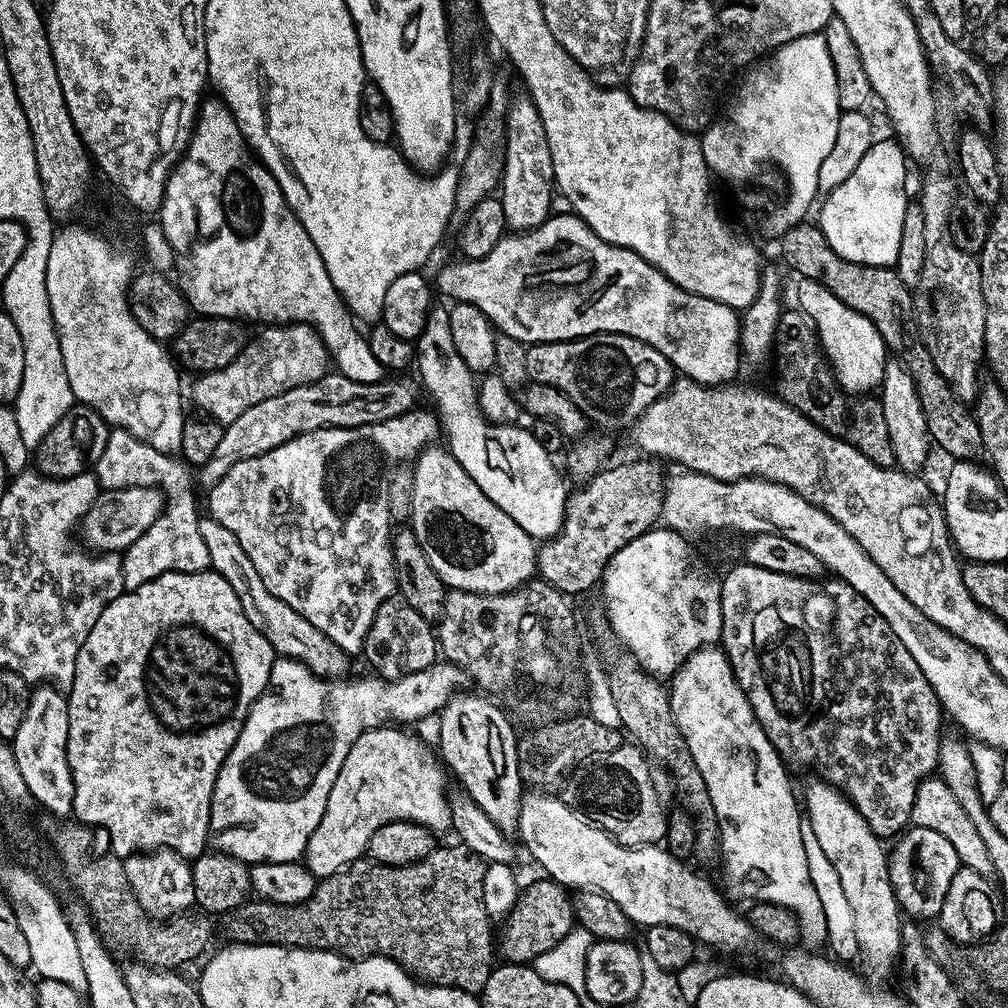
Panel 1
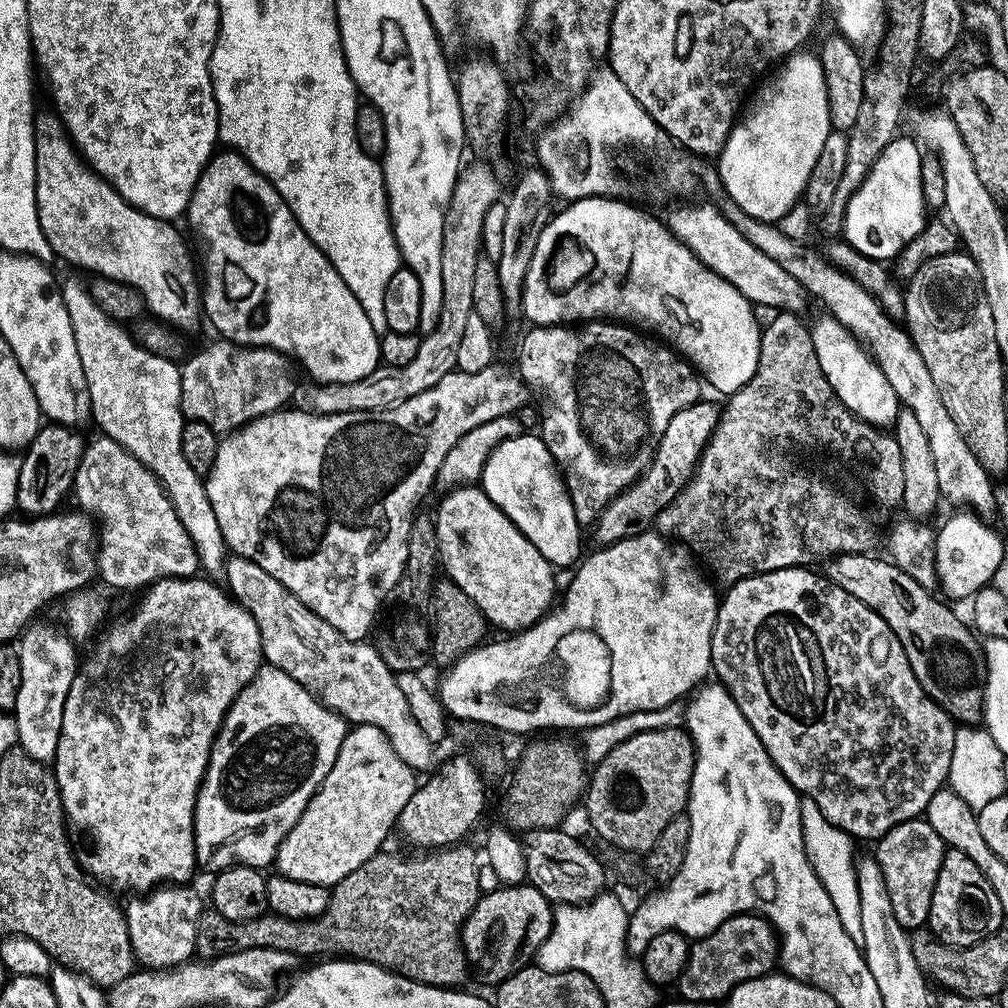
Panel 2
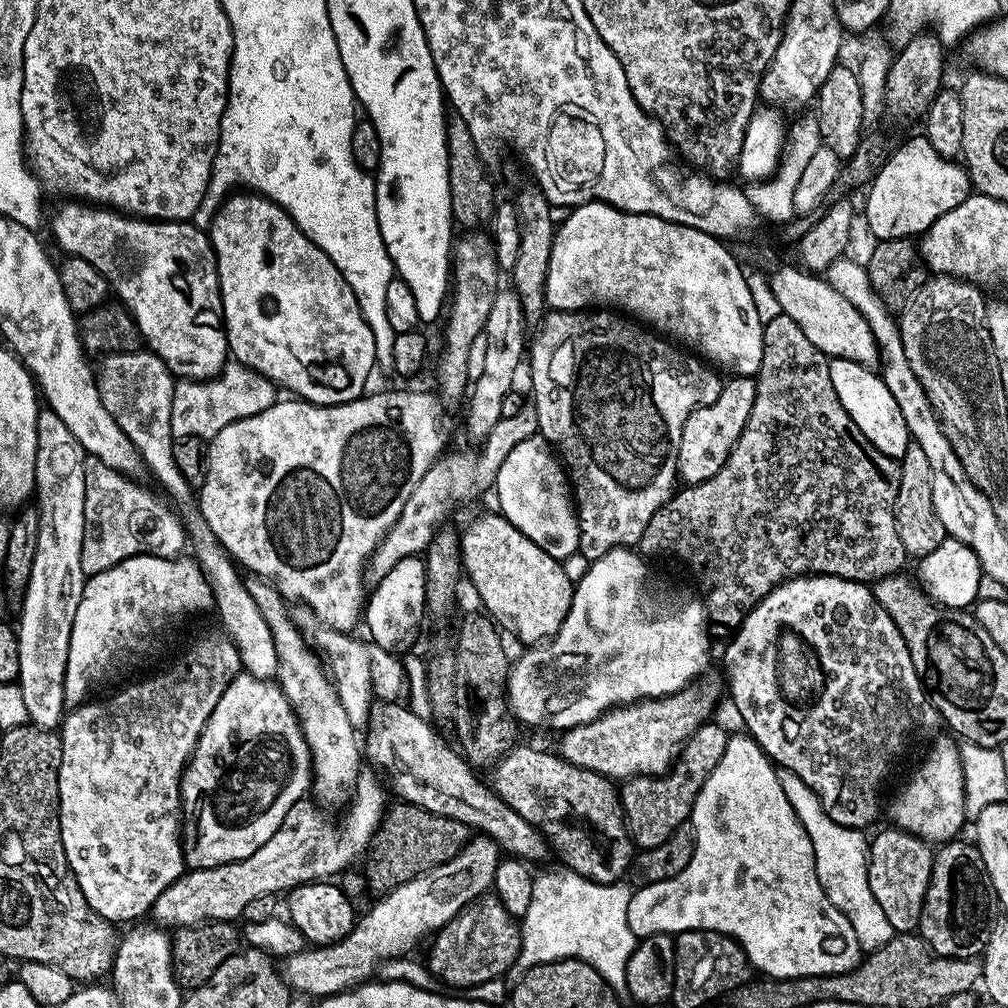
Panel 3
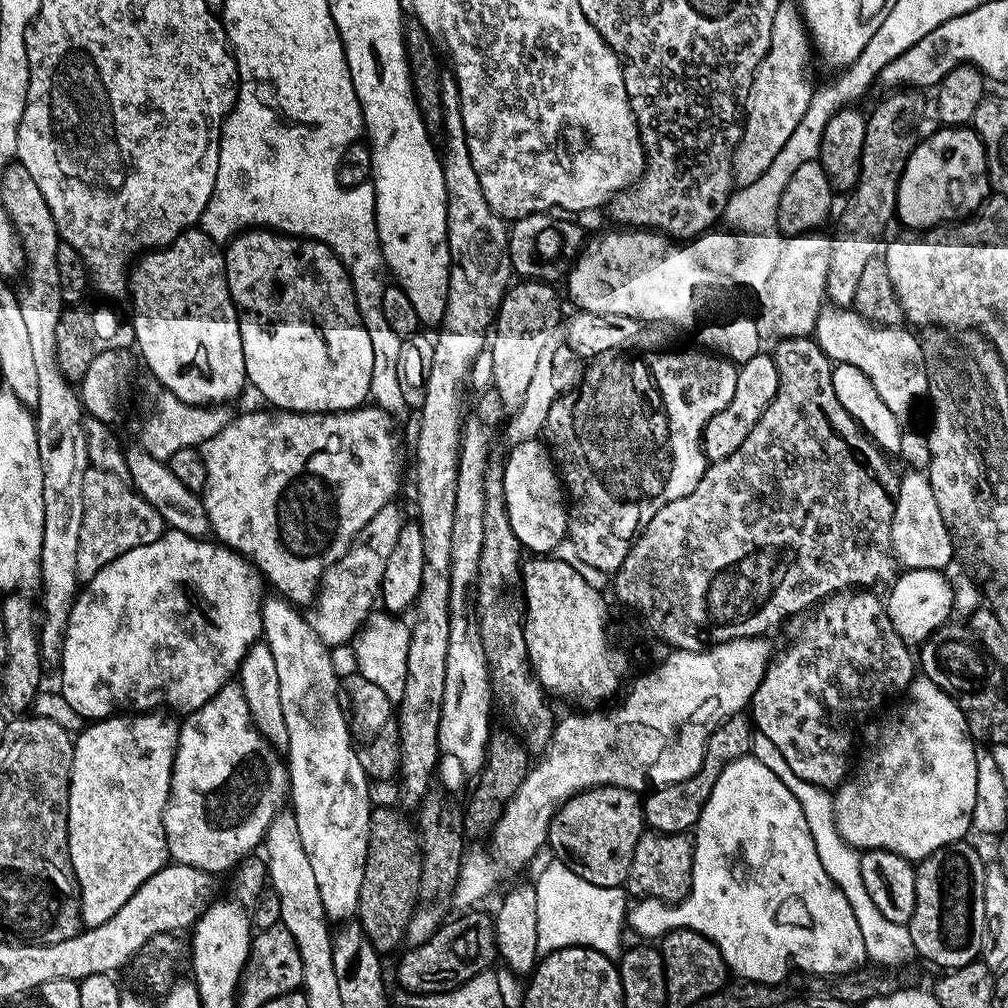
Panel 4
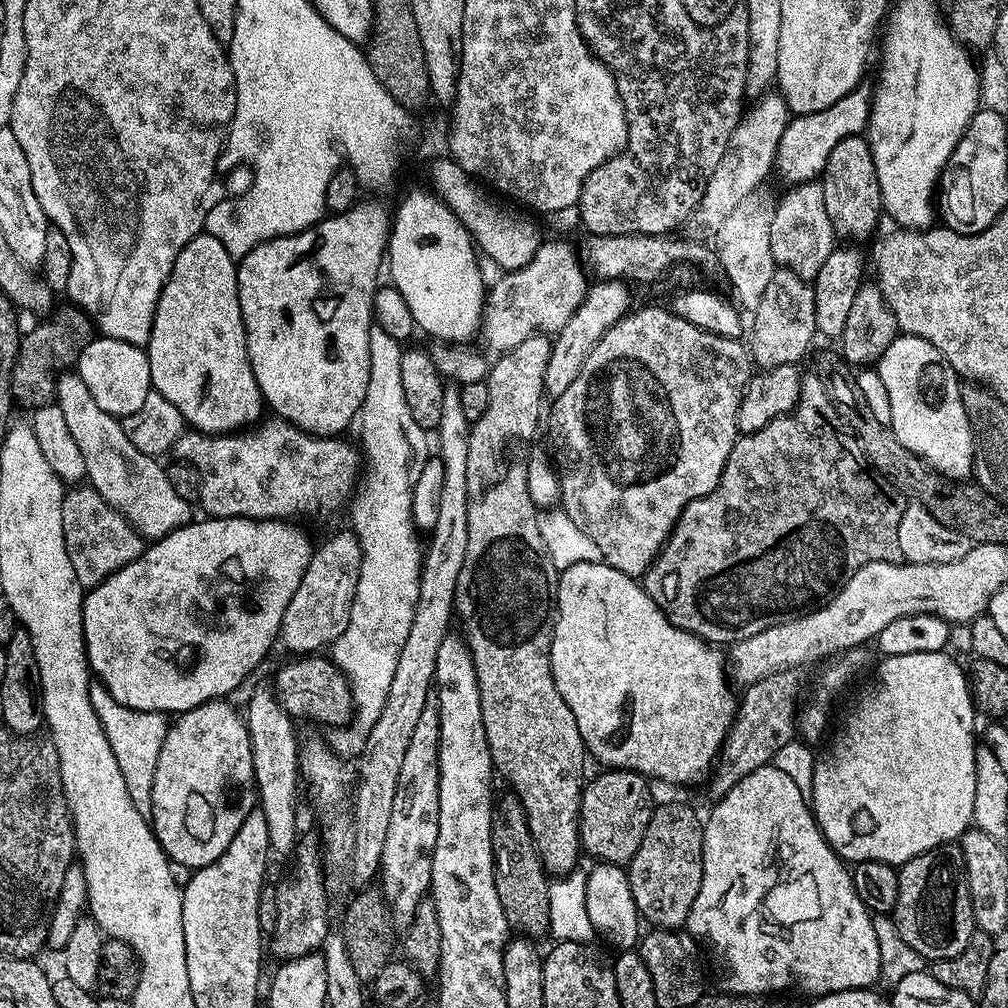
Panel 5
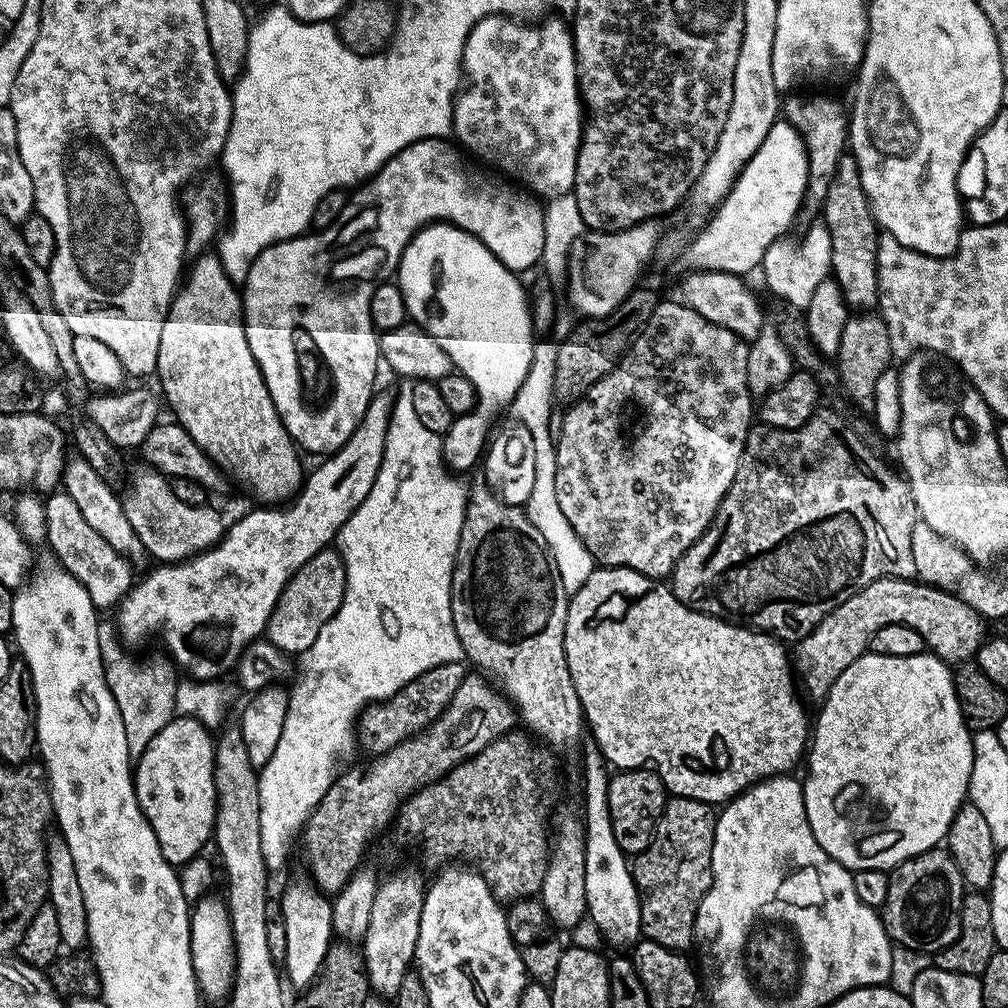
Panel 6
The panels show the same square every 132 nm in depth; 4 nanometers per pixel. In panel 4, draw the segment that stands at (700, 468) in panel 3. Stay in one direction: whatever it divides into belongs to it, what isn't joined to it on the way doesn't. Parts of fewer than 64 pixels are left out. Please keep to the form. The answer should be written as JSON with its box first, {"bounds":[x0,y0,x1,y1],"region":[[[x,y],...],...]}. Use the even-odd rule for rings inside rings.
{"bounds":[704,350,778,462],"region":[[[761,350],[754,358],[750,358],[736,370],[736,385],[734,386],[734,398],[726,406],[726,410],[718,410],[714,418],[704,428],[704,454],[709,461],[715,462],[730,458],[742,442],[746,442],[746,434],[754,430],[758,418],[766,414],[766,406],[774,402],[774,394],[778,394],[778,368],[774,366],[771,355]]]}

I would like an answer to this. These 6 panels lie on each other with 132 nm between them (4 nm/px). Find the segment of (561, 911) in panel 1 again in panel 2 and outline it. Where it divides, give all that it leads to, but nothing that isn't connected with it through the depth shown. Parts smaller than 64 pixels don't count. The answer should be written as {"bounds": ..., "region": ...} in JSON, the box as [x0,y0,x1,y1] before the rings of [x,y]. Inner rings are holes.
{"bounds":[461,883,554,988],"region":[[[527,883],[507,885],[481,895],[461,932],[461,940],[474,978],[495,988],[529,965],[550,934],[554,906],[541,891]]]}

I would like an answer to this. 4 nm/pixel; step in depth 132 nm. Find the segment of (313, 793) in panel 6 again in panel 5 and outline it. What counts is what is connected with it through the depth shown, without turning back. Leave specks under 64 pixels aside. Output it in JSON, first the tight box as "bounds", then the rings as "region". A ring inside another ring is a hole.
{"bounds":[330,326,429,754],"region":[[[375,326],[370,330],[370,382],[366,386],[364,406],[358,416],[358,428],[359,424],[364,431],[362,450],[366,455],[366,475],[362,480],[362,491],[351,505],[350,528],[356,533],[360,553],[364,557],[360,563],[360,577],[348,625],[343,634],[330,645],[330,659],[343,670],[345,678],[348,679],[354,705],[354,726],[337,731],[337,736],[330,740],[331,747],[340,754],[359,754],[364,749],[368,732],[374,722],[378,722],[378,714],[382,714],[382,706],[386,706],[386,698],[390,694],[390,682],[394,682],[398,654],[406,642],[406,634],[410,634],[410,622],[414,622],[414,610],[420,597],[422,540],[416,537],[418,529],[412,522],[412,495],[422,474],[422,466],[429,455],[428,440],[424,437],[427,436],[425,429],[420,428],[414,418],[410,418],[410,409],[407,408],[406,397],[402,394],[401,341],[390,338],[386,330]]]}

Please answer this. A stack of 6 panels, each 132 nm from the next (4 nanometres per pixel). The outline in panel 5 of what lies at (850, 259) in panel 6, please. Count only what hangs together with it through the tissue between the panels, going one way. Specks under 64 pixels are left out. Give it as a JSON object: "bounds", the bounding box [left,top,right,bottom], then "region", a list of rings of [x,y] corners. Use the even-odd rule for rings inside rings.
{"bounds":[820,135,882,242],"region":[[[863,135],[842,138],[842,142],[830,150],[820,185],[822,202],[826,206],[826,214],[830,214],[833,233],[837,237],[849,236],[852,242],[870,239],[882,217],[882,201],[872,151]]]}

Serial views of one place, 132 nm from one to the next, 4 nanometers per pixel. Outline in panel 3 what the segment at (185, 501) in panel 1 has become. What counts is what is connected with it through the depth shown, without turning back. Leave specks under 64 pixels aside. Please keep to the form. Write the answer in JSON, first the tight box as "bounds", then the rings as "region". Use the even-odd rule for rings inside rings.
{"bounds":[82,458,186,577],"region":[[[95,458],[85,459],[86,510],[82,534],[82,570],[85,577],[98,574],[131,556],[178,556],[186,548],[186,528],[151,492],[131,476]]]}

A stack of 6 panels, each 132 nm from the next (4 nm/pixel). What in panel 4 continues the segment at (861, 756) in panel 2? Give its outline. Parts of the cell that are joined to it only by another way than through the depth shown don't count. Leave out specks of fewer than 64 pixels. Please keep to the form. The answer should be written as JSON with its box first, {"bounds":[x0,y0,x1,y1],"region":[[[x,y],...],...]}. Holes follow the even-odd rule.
{"bounds":[750,590,914,790],"region":[[[856,590],[850,596],[849,594],[837,594],[819,605],[816,617],[809,622],[804,628],[804,633],[785,650],[784,653],[777,655],[772,663],[768,665],[768,672],[764,676],[764,680],[758,686],[758,690],[752,696],[750,712],[758,725],[759,735],[770,738],[770,742],[774,742],[774,746],[778,746],[778,751],[782,753],[782,758],[786,758],[790,770],[794,770],[794,774],[798,774],[798,778],[802,778],[811,784],[817,784],[819,788],[825,790],[835,790],[844,783],[849,775],[847,752],[851,750],[852,743],[856,740],[856,727],[871,714],[875,708],[880,708],[884,704],[884,700],[888,700],[891,696],[899,697],[908,691],[908,685],[914,679],[914,656],[910,653],[909,645],[905,644],[904,639],[898,634],[898,630],[894,630],[894,626],[888,617],[888,609],[885,601],[874,596],[870,590]]]}

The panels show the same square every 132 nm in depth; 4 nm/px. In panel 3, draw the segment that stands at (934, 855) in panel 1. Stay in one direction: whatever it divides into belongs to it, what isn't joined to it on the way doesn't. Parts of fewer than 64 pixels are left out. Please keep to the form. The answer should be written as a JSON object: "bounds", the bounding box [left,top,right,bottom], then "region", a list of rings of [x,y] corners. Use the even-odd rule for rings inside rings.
{"bounds":[868,826,933,933],"region":[[[888,826],[885,832],[871,837],[868,845],[870,894],[874,894],[878,906],[882,906],[882,914],[886,914],[893,933],[915,933],[919,929],[922,906],[932,873],[933,855],[929,841],[901,832],[895,826]]]}

